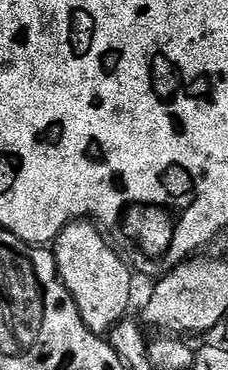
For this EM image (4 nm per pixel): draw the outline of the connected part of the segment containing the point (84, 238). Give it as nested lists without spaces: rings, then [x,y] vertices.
[[[79,220],[64,227],[52,243],[58,275],[72,300],[76,300],[84,324],[88,324],[93,334],[103,336],[109,335],[110,329],[127,317],[135,278],[127,259],[122,259],[106,241],[107,235],[93,221]]]

